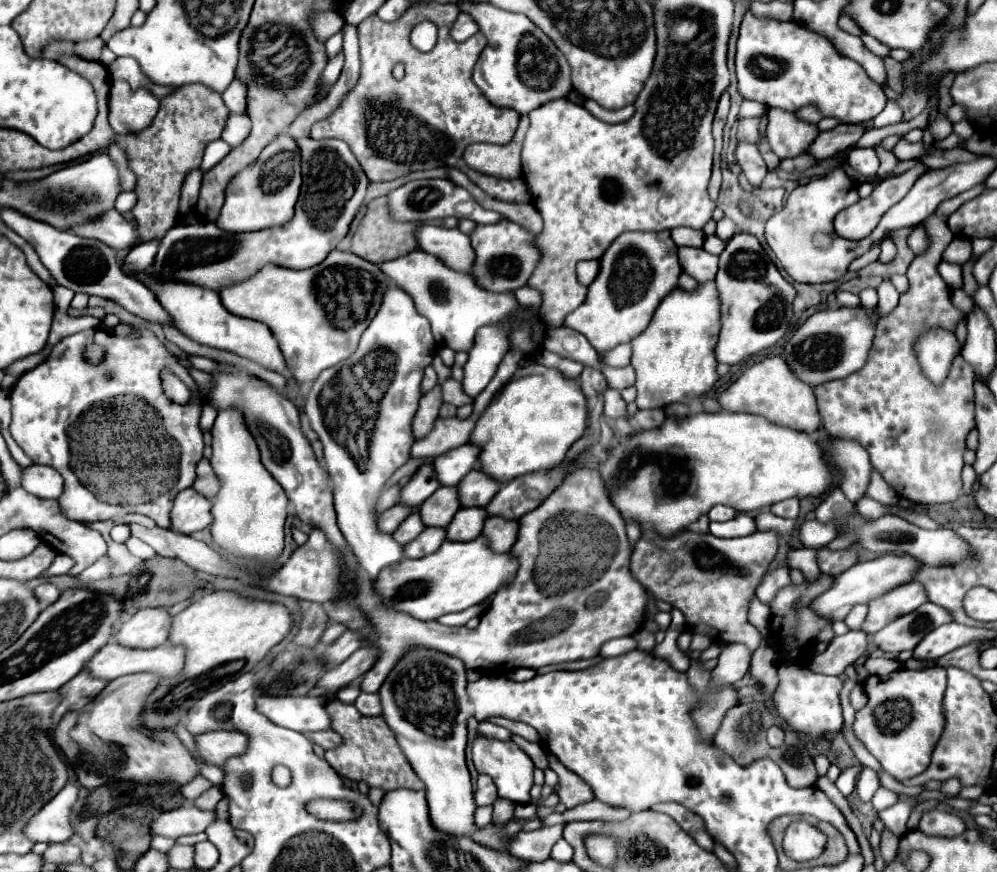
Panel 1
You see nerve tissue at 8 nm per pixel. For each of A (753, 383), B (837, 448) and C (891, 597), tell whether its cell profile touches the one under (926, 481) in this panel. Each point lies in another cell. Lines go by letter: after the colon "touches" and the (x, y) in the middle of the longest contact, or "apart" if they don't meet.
A: touches (818, 407)
B: touches (860, 445)
C: apart

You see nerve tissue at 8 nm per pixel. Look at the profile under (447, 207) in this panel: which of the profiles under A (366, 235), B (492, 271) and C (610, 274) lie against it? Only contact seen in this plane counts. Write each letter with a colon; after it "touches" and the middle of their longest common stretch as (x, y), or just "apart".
A: touches (402, 221)
B: touches (489, 223)
C: apart

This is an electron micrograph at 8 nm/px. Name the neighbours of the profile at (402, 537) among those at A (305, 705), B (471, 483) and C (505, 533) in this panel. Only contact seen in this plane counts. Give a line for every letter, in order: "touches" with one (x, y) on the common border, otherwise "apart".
A: apart
B: apart
C: apart

